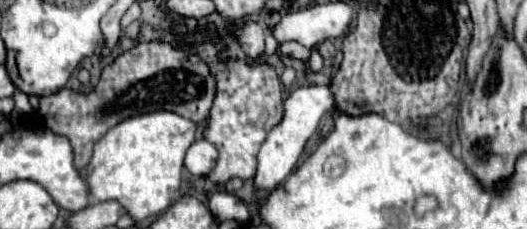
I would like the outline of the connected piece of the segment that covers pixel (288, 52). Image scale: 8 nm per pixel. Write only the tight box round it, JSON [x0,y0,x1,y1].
[280,41,310,61]

